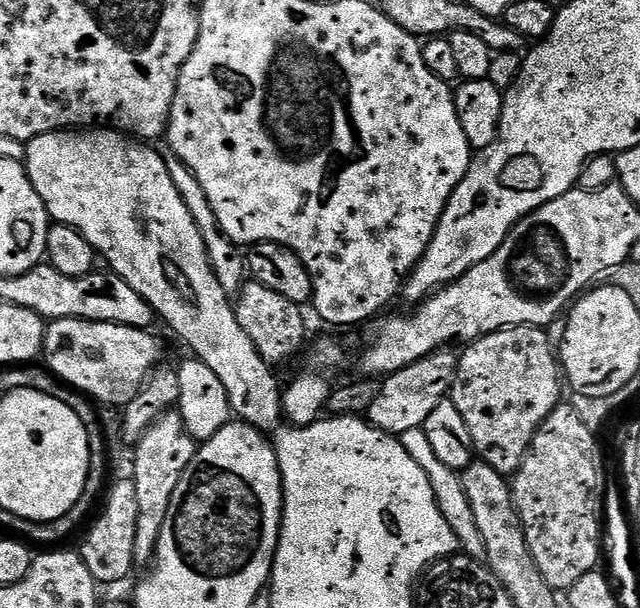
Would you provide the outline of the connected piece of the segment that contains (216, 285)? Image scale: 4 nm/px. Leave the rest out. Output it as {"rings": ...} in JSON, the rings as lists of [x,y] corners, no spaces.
{"rings":[[[105,128],[50,132],[49,134],[41,134],[37,138],[26,141],[26,145],[27,159],[25,161],[25,167],[27,176],[33,182],[37,194],[47,204],[48,217],[56,224],[68,224],[69,226],[73,226],[81,234],[85,234],[87,241],[95,247],[96,253],[102,259],[104,256],[111,263],[108,264],[110,271],[121,278],[125,278],[125,282],[129,282],[129,286],[133,286],[133,290],[137,290],[137,294],[141,294],[141,298],[145,298],[145,302],[149,302],[149,306],[154,310],[156,317],[160,321],[164,320],[191,347],[192,354],[199,359],[187,360],[183,365],[178,365],[177,368],[179,385],[181,386],[181,398],[177,405],[177,411],[180,418],[185,422],[188,434],[197,442],[213,438],[213,434],[217,434],[217,430],[224,428],[232,419],[231,408],[239,415],[236,417],[242,423],[252,424],[260,432],[271,434],[271,431],[278,426],[279,419],[284,419],[285,416],[283,392],[281,391],[281,387],[279,388],[279,380],[271,373],[274,372],[272,365],[267,364],[265,358],[261,358],[259,347],[253,342],[253,338],[249,338],[249,334],[245,334],[245,330],[241,330],[241,322],[237,322],[237,318],[235,317],[235,307],[232,297],[221,286],[221,282],[217,282],[217,274],[211,265],[211,259],[205,246],[205,238],[201,234],[201,230],[197,226],[197,222],[193,218],[189,206],[185,206],[185,202],[181,198],[181,194],[177,190],[173,178],[169,178],[169,170],[165,166],[163,159],[159,157],[158,151],[154,147],[140,142],[138,139]]]}

